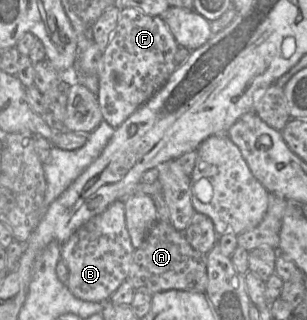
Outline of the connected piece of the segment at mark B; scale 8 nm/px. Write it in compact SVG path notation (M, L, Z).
M117 200L61 245L61 260L69 270L69 291L84 301L104 303L109 300L128 278L134 250L126 226L124 200Z

